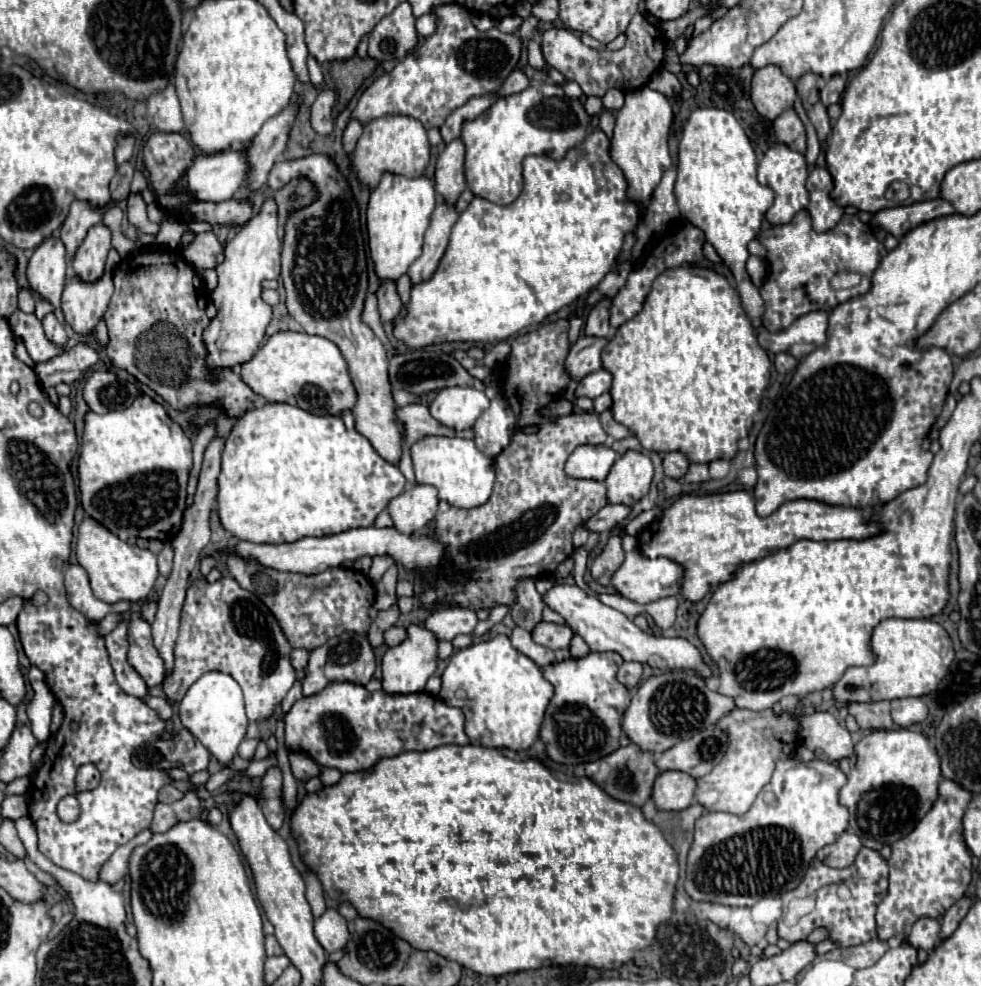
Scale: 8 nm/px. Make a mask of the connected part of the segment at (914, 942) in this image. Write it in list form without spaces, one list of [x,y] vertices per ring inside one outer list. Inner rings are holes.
[[[928,917],[918,919],[912,925],[912,931],[906,937],[906,941],[916,949],[930,951],[940,941],[940,921],[938,919],[928,919]]]

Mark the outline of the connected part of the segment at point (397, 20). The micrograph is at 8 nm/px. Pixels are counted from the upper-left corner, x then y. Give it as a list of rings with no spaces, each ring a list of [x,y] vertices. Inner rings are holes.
[[[408,1],[400,3],[396,11],[386,15],[372,31],[370,31],[370,43],[368,43],[368,55],[376,61],[400,61],[408,51],[412,51],[418,43],[418,33],[416,33],[416,17],[412,15],[412,5]]]

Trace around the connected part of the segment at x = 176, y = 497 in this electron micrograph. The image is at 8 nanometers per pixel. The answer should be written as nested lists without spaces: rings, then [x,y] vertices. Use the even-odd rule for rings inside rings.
[[[148,395],[136,397],[136,401],[122,411],[108,411],[98,415],[88,411],[86,427],[82,435],[82,451],[78,461],[80,477],[80,501],[88,517],[108,527],[120,539],[144,537],[172,541],[182,525],[186,509],[186,485],[192,469],[192,441],[184,435],[180,425],[174,425],[166,409]]]

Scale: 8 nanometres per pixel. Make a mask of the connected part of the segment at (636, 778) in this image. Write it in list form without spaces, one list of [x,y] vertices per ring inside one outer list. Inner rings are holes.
[[[630,743],[628,747],[620,747],[618,751],[606,755],[604,759],[598,759],[594,763],[584,763],[576,767],[576,775],[586,775],[592,779],[600,789],[604,789],[612,799],[632,803],[634,807],[644,807],[652,797],[652,785],[654,779],[660,775],[654,755],[650,751],[642,751],[638,745]]]

